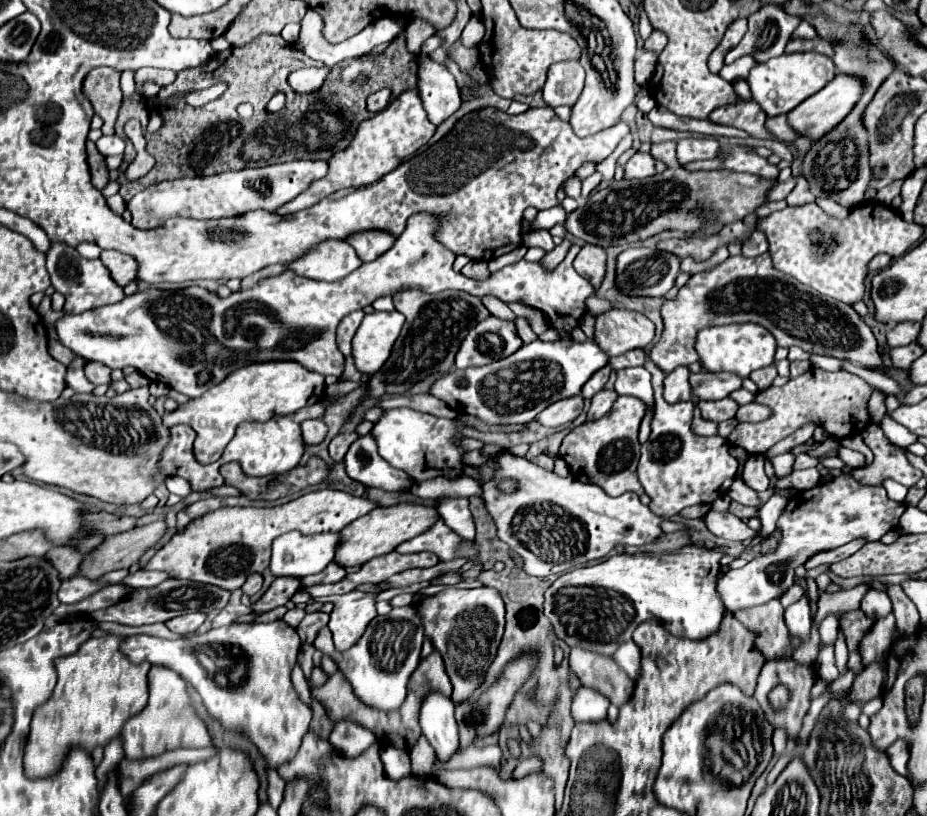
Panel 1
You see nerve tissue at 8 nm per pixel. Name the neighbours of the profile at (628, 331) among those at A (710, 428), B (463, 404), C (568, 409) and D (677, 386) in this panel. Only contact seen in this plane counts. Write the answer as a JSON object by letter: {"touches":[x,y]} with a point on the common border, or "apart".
{"A":"apart","B":{"touches":[600,347]},"C":"apart","D":"apart"}

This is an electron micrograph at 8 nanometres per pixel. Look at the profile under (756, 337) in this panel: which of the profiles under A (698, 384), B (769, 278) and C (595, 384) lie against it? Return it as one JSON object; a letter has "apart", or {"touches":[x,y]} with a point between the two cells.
{"A":{"touches":[723,372]},"B":{"touches":[732,323]},"C":"apart"}

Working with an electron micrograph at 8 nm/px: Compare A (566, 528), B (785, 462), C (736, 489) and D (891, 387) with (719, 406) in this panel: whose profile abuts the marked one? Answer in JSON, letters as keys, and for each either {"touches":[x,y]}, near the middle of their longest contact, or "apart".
{"A":"apart","B":"apart","C":"apart","D":"apart"}

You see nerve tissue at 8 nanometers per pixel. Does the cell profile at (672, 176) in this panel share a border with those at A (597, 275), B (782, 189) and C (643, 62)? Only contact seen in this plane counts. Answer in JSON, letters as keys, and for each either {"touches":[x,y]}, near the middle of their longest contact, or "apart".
{"A":{"touches":[596,245]},"B":{"touches":[769,190]},"C":"apart"}

